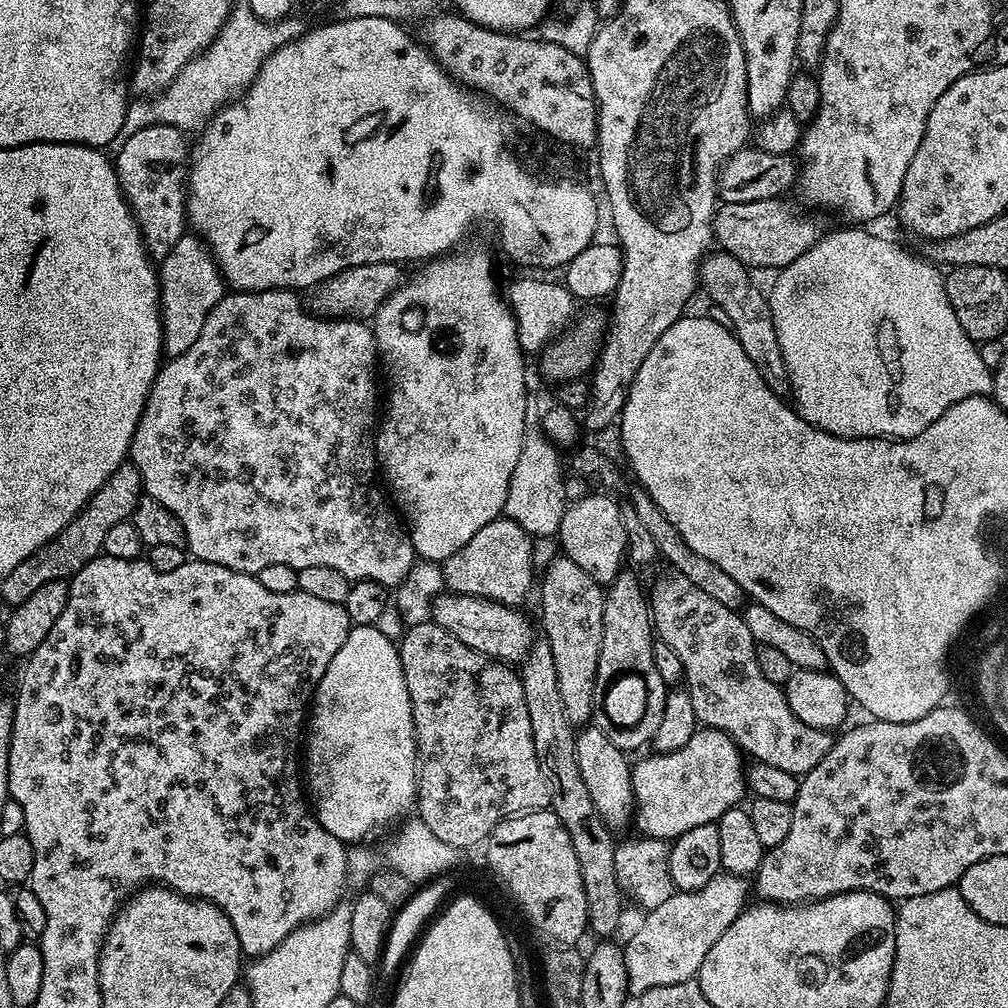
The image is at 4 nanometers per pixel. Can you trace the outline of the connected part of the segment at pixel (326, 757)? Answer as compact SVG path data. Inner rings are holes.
M357 624L350 629L346 642L342 642L338 654L330 658L326 674L322 674L312 693L310 715L306 720L302 772L314 805L314 815L334 838L345 842L364 842L371 832L387 824L395 825L411 813L408 811L416 808L418 761L410 690L406 690L406 674L402 674L397 641L391 640L382 629L375 624Z

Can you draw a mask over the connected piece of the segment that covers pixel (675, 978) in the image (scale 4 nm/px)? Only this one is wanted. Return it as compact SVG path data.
M721 874L710 878L706 886L702 886L693 892L676 890L657 908L647 909L644 921L633 930L630 940L624 944L624 957L626 958L627 978L629 993L639 998L654 986L674 986L674 982L686 982L693 979L699 973L706 954L710 954L710 946L726 934L730 922L738 918L749 903L750 884L745 877Z

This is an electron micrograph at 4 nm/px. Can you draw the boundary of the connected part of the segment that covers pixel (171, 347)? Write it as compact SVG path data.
M186 234L162 258L158 268L160 277L160 321L164 327L165 357L180 356L202 334L206 318L214 306L226 295L226 281L212 249L196 234Z

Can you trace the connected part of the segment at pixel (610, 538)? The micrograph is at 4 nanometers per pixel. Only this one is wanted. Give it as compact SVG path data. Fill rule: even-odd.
M589 493L567 507L556 536L563 555L581 566L602 586L607 586L622 570L622 560L625 561L627 553L627 536L618 502L608 497L611 495L597 493Z

